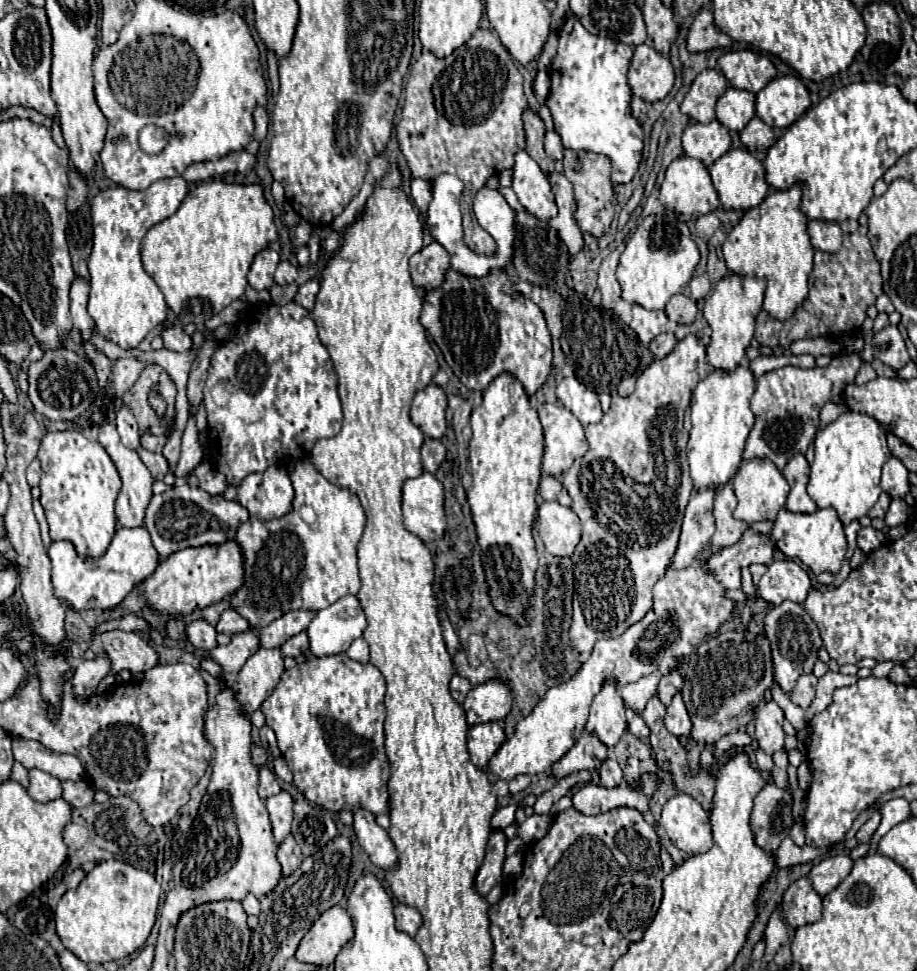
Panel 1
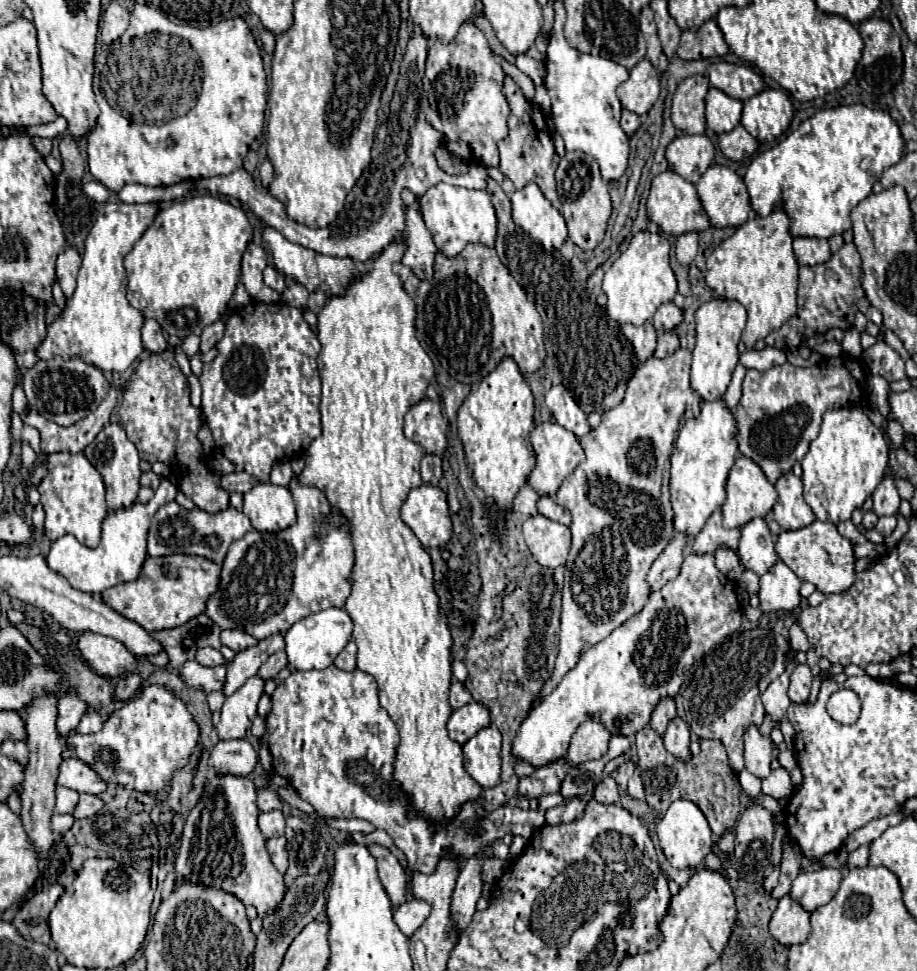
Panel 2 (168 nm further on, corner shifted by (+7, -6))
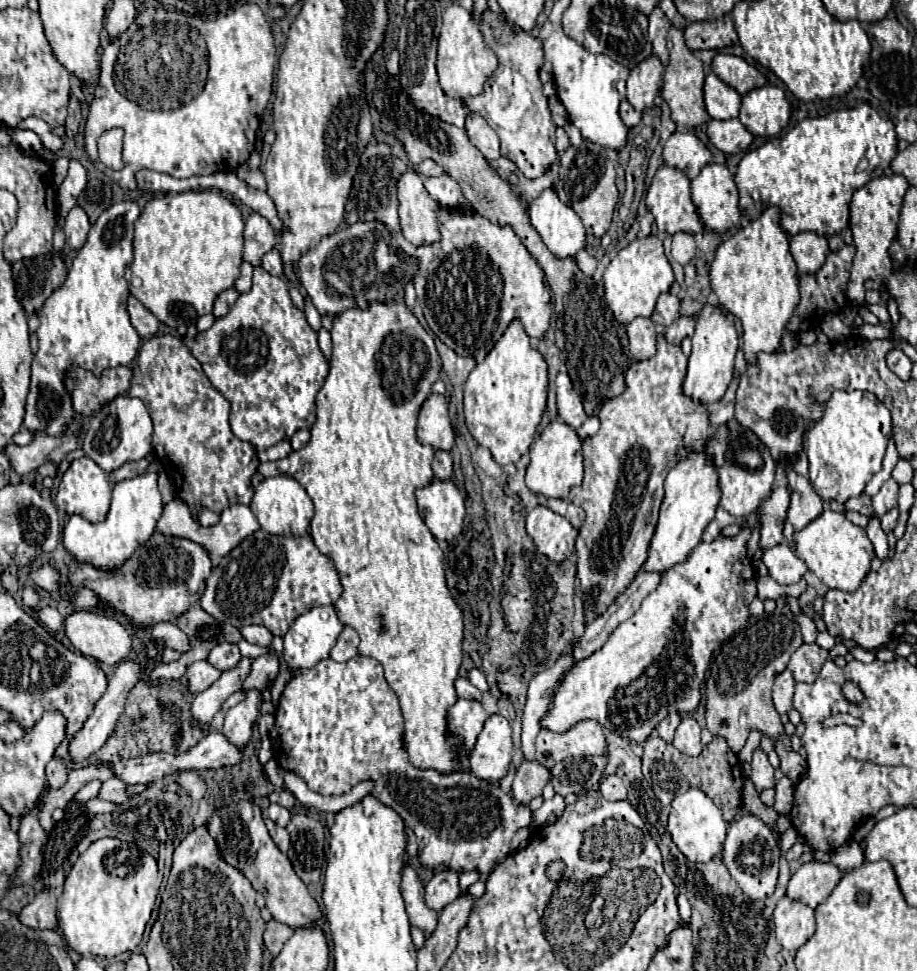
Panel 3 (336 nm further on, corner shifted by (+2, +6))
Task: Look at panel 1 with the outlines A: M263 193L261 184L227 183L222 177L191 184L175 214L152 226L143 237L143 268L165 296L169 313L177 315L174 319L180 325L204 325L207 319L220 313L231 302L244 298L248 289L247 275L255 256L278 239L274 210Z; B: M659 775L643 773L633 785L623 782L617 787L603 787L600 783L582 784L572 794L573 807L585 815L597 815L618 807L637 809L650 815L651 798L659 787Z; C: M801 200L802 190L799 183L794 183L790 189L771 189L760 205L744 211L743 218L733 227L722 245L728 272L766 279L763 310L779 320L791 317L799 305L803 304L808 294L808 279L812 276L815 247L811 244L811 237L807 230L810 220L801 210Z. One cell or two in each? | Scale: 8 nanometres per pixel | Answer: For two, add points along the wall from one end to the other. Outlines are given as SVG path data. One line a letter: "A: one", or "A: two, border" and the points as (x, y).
A: one
B: one
C: one

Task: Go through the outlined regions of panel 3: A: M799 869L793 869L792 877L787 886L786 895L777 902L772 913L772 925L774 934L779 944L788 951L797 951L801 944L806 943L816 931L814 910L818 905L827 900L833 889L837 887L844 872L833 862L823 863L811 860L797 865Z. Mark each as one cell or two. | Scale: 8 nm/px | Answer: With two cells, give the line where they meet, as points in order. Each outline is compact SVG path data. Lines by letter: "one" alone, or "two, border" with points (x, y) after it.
A: two, border (786, 895), (800, 900), (814, 909)

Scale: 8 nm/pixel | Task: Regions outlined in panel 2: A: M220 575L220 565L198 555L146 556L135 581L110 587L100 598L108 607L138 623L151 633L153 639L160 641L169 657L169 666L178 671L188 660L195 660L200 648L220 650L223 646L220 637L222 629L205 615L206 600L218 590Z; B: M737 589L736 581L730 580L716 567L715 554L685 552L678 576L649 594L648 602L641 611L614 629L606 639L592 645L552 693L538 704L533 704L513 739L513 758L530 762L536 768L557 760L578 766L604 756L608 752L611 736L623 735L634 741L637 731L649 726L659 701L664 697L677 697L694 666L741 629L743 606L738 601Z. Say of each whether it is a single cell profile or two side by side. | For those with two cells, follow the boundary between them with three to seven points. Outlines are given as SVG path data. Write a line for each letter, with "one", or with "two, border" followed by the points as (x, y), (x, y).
A: two, border (204, 613), (201, 612), (178, 626), (163, 628), (151, 633)
B: two, border (611, 735), (601, 722), (588, 718), (571, 735), (567, 749), (559, 759)

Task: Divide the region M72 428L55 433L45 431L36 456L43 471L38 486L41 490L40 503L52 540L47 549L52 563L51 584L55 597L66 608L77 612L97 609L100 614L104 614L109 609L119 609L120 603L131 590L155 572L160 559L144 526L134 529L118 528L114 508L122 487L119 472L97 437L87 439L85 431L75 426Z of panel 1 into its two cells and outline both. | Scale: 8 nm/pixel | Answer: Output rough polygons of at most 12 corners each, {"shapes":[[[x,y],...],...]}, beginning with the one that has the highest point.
{"shapes":[[[47,430],[36,456],[52,541],[103,557],[122,481],[97,437]],[[144,526],[103,557],[52,541],[53,593],[77,612],[119,609],[160,563]]]}

